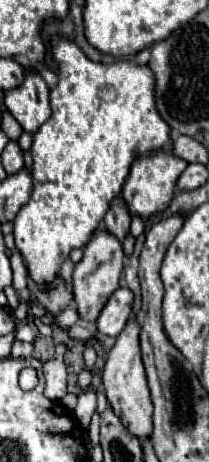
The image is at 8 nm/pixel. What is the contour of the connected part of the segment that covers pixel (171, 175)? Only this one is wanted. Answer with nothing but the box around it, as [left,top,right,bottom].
[122,149,188,219]

